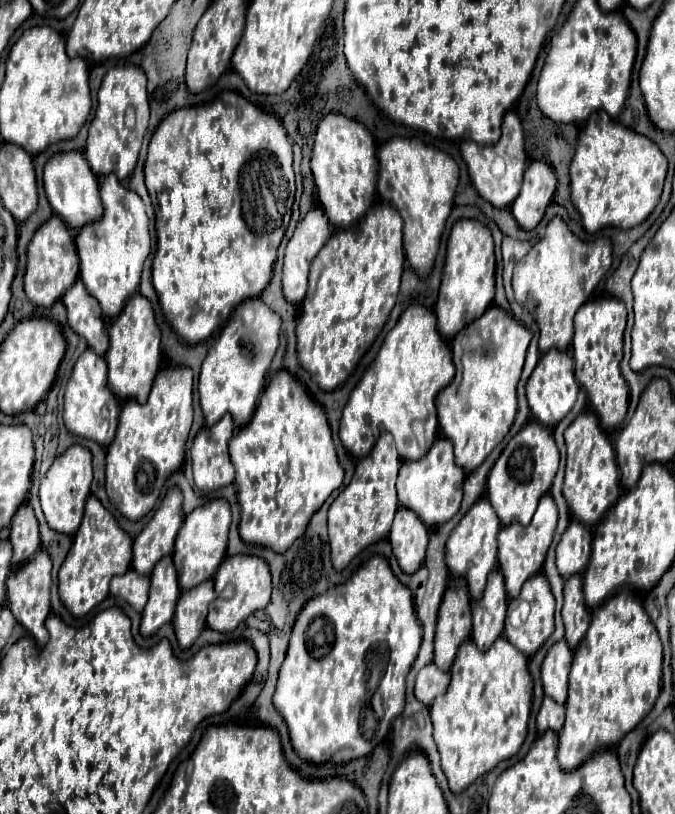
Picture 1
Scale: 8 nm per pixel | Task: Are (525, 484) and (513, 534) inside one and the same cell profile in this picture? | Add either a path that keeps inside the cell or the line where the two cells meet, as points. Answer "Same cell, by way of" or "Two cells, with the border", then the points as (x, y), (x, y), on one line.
Two cells, with the border (502, 526), (508, 526), (509, 524), (514, 523), (520, 525), (529, 525), (531, 523), (532, 517), (535, 515), (539, 500), (545, 494), (550, 493)

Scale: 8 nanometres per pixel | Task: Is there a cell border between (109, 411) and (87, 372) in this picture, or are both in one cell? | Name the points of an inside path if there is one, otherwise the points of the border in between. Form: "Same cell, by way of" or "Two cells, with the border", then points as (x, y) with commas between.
Same cell, by way of (111, 406), (96, 383)

